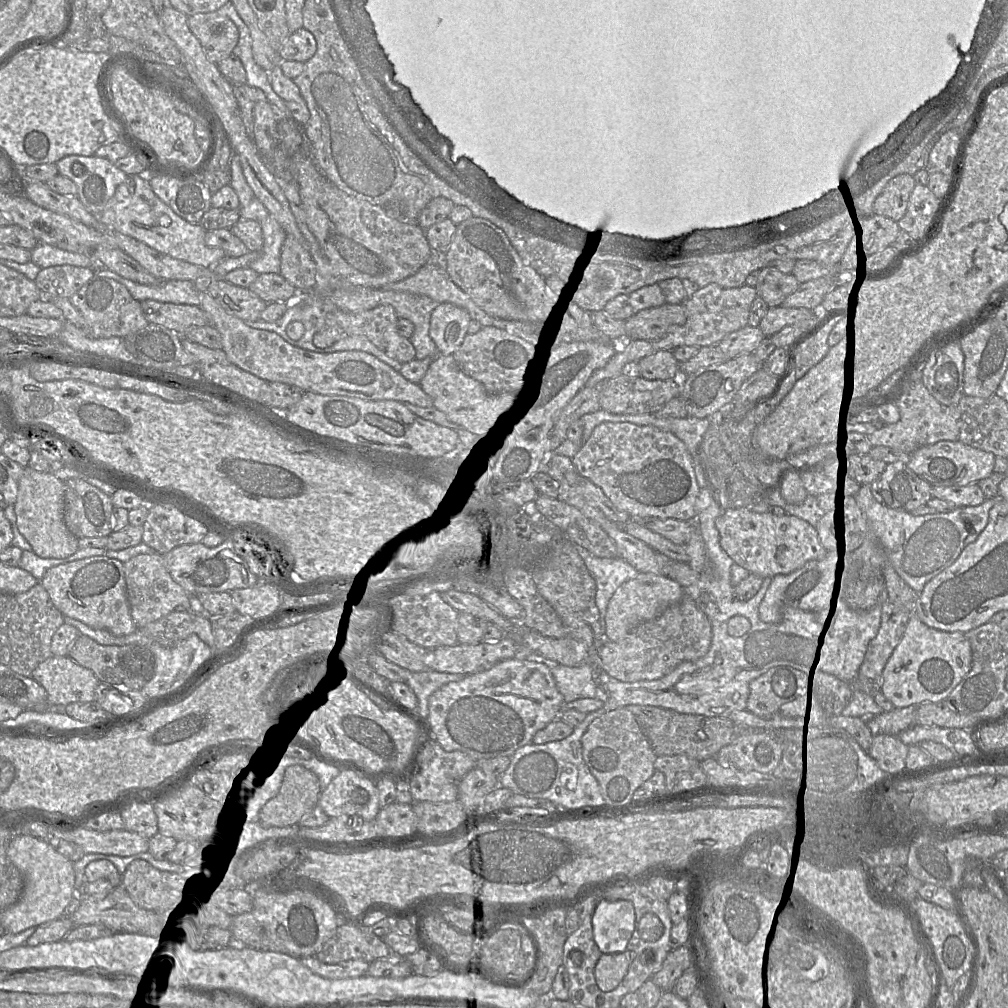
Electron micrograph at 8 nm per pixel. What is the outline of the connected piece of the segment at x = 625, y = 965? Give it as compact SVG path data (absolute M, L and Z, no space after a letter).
M622 953L602 954L596 963L596 984L602 992L613 991L623 981L631 964L631 956Z

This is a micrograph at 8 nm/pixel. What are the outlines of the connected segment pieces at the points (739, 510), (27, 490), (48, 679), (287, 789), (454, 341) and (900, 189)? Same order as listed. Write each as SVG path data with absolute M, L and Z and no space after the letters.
M734 506L724 509L715 525L726 554L735 564L762 578L790 573L830 551L822 548L812 525L788 514L756 512L745 506Z
M24 467L18 482L14 503L17 528L41 558L66 558L79 549L79 538L73 535L64 523L64 482L54 474L38 472Z
M69 656L48 657L38 664L31 677L47 692L46 701L32 707L38 712L63 709L70 703L94 701L95 689L100 683L91 670Z
M306 768L295 769L269 808L266 823L275 827L299 824L318 805L320 793L316 774Z
M451 303L438 304L430 315L429 334L438 353L452 355L464 340L471 317Z
M900 174L891 179L873 205L873 213L899 221L906 214L916 181L912 175Z

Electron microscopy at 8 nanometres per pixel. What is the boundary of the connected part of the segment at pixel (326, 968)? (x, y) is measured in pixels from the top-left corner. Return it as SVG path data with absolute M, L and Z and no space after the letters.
M315 956L297 958L313 973L328 979L345 979L365 976L369 963L363 960L347 960L337 964L326 964Z

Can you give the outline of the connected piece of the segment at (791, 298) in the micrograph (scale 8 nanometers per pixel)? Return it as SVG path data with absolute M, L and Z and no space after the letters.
M774 265L751 273L745 285L757 291L748 326L758 327L769 308L797 308L801 301L809 295L817 294L818 282L798 283L790 273L782 273Z

